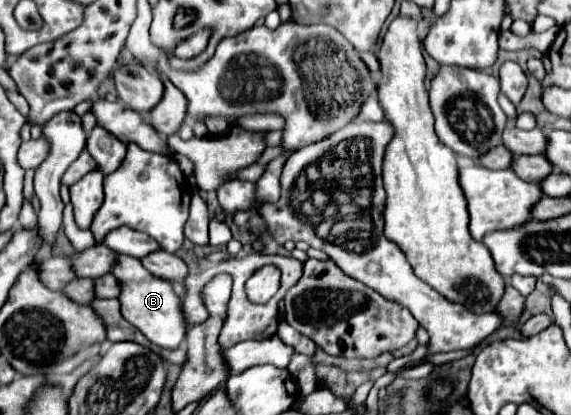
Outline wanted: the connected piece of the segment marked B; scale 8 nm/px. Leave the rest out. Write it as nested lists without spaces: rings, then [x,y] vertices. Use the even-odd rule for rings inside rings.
[[[118,256],[118,264],[112,272],[120,284],[122,284],[122,294],[120,294],[120,304],[122,304],[122,316],[136,326],[150,342],[168,348],[168,350],[176,350],[182,340],[186,338],[186,328],[188,322],[182,314],[182,306],[180,306],[180,298],[174,294],[172,284],[164,278],[154,276],[152,272],[148,272],[142,262],[138,258],[132,256]]]

